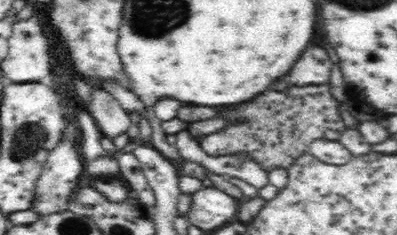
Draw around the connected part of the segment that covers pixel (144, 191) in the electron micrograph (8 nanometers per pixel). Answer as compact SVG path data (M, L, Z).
M127 148L116 158L119 164L120 175L128 182L128 185L135 192L138 200L146 208L154 210L156 208L156 195L143 175L140 161L131 148Z

